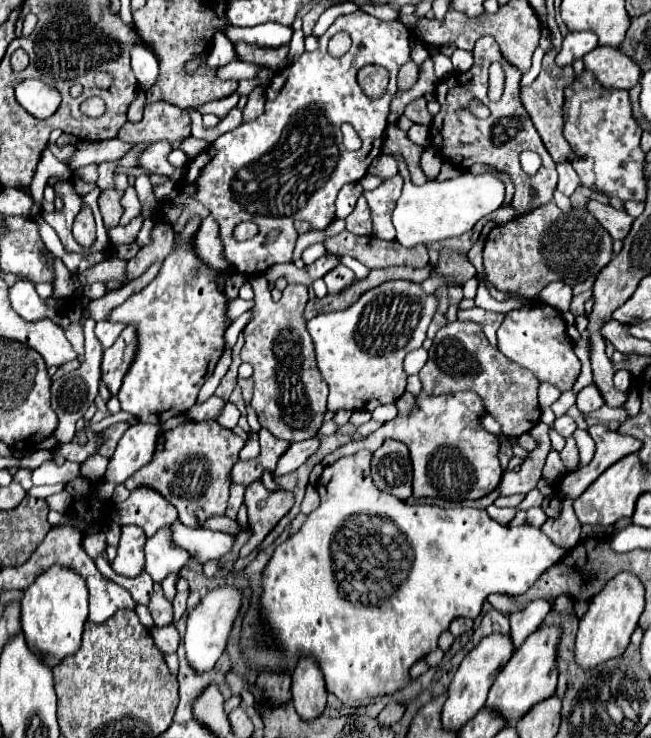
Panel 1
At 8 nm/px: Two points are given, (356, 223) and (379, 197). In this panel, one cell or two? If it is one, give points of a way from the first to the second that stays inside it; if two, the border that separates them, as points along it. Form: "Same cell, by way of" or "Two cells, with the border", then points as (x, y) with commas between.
Two cells, with the border (362, 195), (364, 196), (364, 198), (366, 198), (366, 202), (368, 203), (368, 206), (371, 210), (373, 224), (372, 233)

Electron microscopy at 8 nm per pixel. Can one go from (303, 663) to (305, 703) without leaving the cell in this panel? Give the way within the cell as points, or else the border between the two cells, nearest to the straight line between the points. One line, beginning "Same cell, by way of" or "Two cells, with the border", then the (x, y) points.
Same cell, by way of (305, 681)

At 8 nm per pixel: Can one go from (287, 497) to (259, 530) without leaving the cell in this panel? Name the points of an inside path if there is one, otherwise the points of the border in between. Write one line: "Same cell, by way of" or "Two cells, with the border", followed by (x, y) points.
Same cell, by way of (268, 512)

